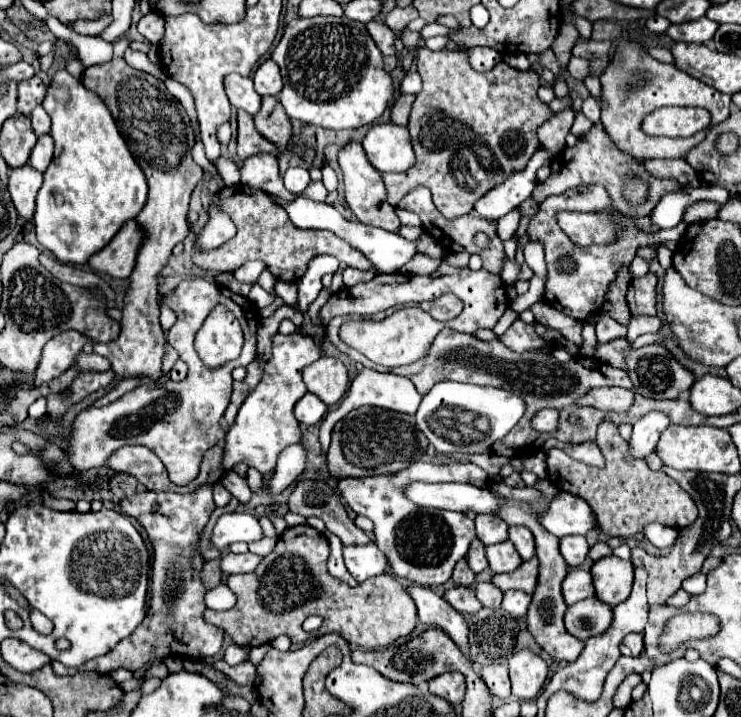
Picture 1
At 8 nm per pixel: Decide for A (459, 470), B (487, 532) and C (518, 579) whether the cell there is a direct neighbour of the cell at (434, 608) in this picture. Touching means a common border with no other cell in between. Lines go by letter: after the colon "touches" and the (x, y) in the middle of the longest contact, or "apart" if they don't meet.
A: touches (423, 586)
B: apart
C: apart

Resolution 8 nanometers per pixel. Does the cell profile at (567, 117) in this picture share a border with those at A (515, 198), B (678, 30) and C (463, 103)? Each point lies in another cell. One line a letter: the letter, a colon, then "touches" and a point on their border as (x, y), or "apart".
A: touches (547, 151)
B: apart
C: touches (540, 127)

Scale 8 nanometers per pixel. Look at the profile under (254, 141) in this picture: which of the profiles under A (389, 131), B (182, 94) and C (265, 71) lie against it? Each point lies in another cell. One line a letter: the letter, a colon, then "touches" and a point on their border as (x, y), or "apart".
A: apart
B: apart
C: apart

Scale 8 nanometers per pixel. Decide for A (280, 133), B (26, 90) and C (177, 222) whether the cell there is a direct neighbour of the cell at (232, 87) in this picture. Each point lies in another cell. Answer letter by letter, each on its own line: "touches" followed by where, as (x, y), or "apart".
A: touches (260, 106)
B: apart
C: apart

